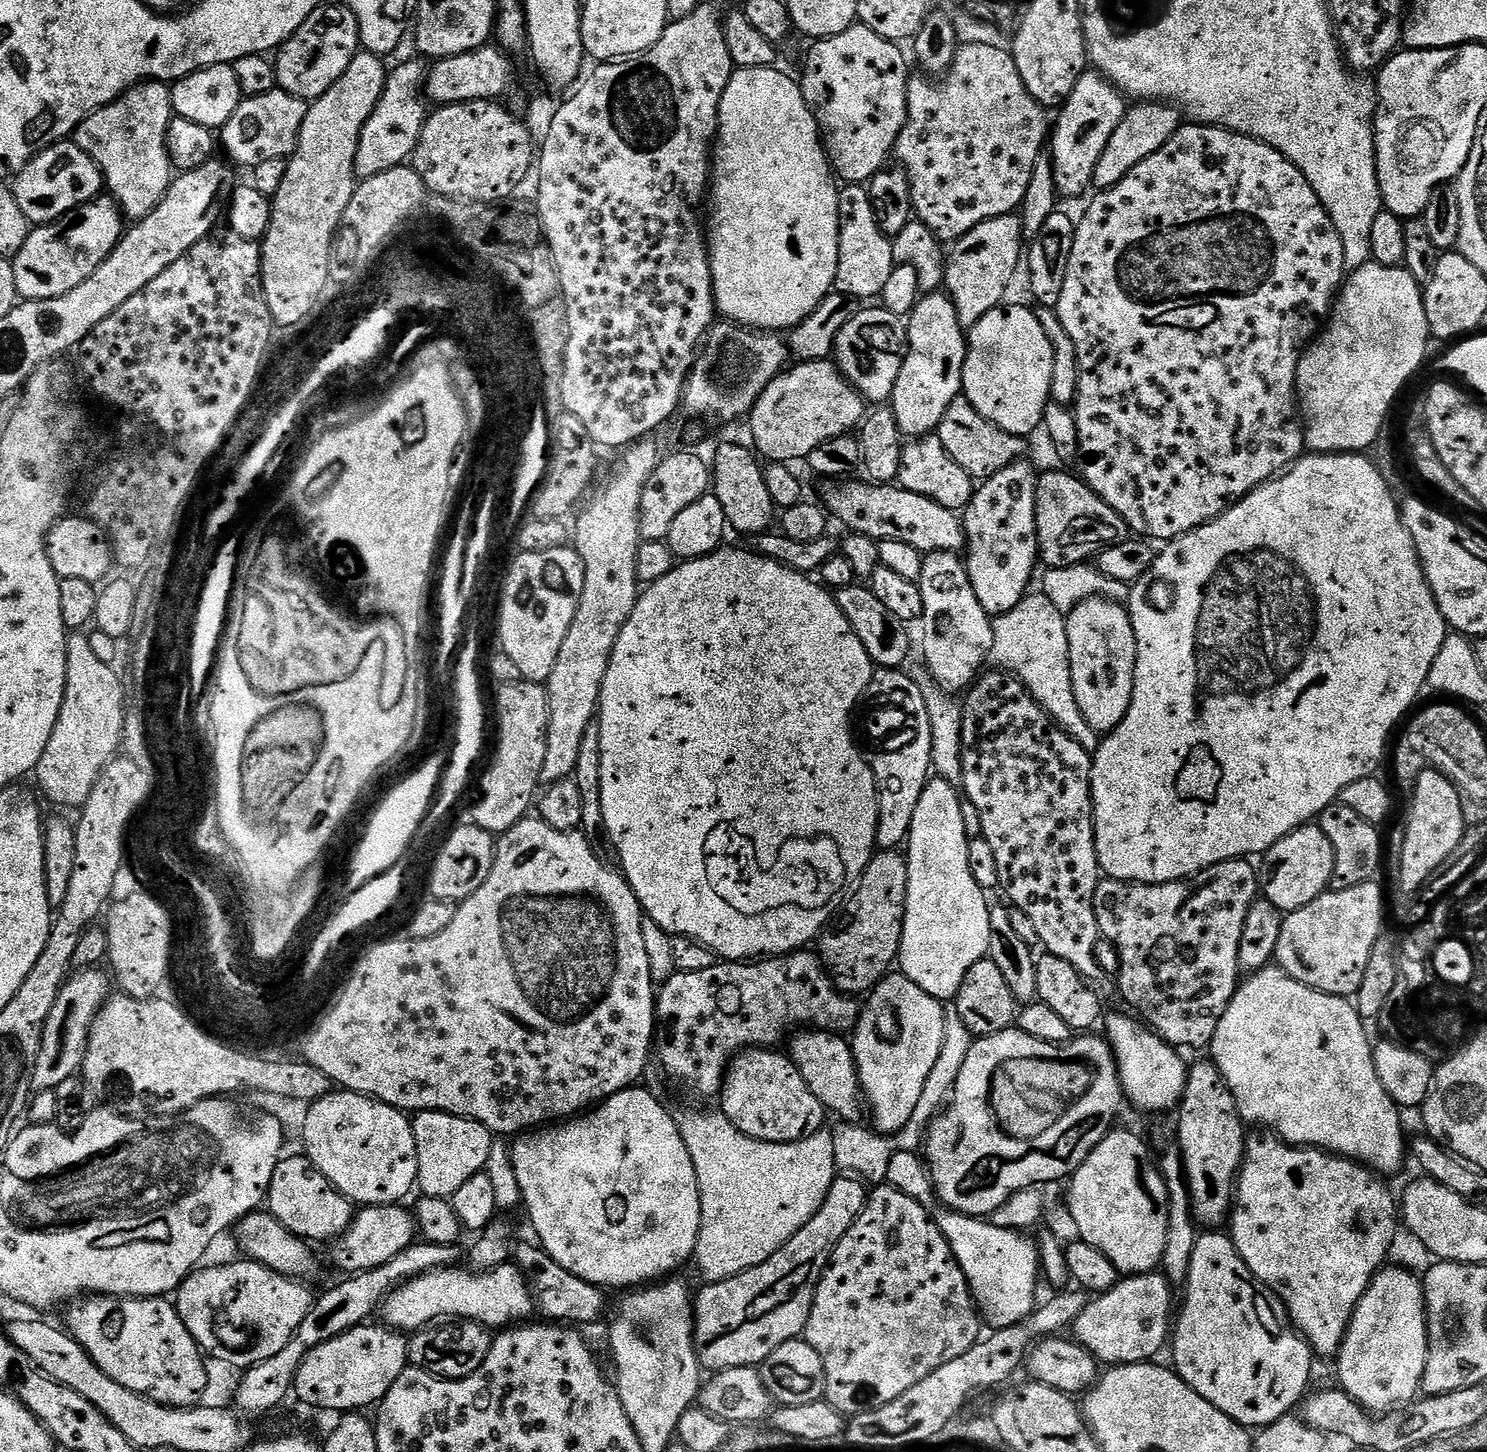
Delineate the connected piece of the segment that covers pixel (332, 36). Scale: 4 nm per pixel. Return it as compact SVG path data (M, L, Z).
M328 2L322 8L315 8L310 18L306 18L299 30L275 53L279 91L289 92L305 102L317 100L334 86L334 82L338 82L338 78L342 78L342 74L346 74L346 66L350 66L361 48L360 27L347 6Z

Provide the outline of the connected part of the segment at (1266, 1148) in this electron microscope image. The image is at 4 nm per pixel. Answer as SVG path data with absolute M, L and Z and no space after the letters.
M1256 1130L1256 1132L1247 1137L1244 1142L1244 1163L1240 1166L1240 1175L1234 1184L1234 1207L1230 1213L1230 1235L1242 1262L1262 1282L1264 1287L1274 1293L1284 1308L1288 1311L1288 1317L1292 1320L1292 1325L1297 1332L1303 1336L1305 1342L1312 1348L1317 1357L1330 1356L1335 1357L1339 1352L1344 1335L1348 1332L1348 1327L1352 1321L1354 1310L1366 1294L1372 1279L1376 1277L1377 1272L1385 1267L1388 1251L1392 1248L1392 1243L1396 1240L1396 1224L1398 1228L1398 1200L1392 1197L1392 1192L1383 1184L1381 1177L1373 1172L1371 1168L1357 1164L1355 1160L1347 1160L1344 1156L1338 1156L1330 1152L1325 1152L1319 1148L1298 1148L1294 1144L1288 1144L1280 1139L1275 1132L1271 1130Z

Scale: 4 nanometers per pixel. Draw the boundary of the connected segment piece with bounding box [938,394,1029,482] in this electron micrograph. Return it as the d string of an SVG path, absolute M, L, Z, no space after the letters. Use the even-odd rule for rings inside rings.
M963 394L956 396L954 402L946 406L938 435L942 446L946 446L946 454L950 454L950 458L954 458L954 462L958 462L958 466L962 466L962 470L966 470L966 474L970 474L976 482L989 480L998 470L1005 469L1016 460L1025 459L1024 451L1029 443L1025 437L1010 434L1002 430L1002 426L982 418L982 414L974 410L968 397Z

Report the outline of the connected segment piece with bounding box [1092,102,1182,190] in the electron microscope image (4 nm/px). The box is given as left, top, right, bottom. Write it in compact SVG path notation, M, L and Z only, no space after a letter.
M1140 102L1135 105L1137 108L1129 107L1124 113L1122 122L1118 122L1118 130L1114 130L1114 135L1110 142L1106 142L1106 150L1102 150L1102 158L1098 158L1098 166L1094 166L1093 185L1097 189L1113 188L1138 162L1150 158L1170 138L1180 127L1182 127L1182 116L1175 107L1164 102Z

